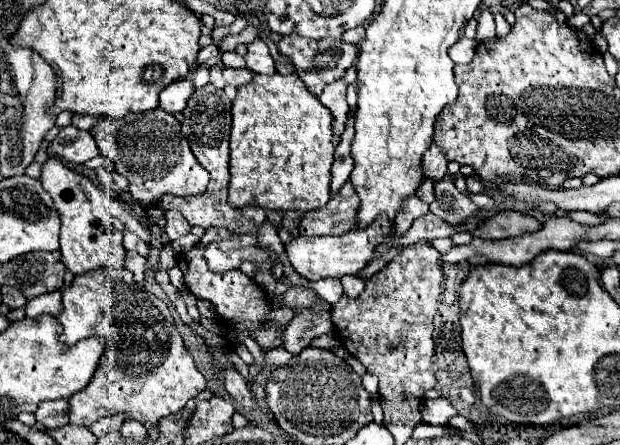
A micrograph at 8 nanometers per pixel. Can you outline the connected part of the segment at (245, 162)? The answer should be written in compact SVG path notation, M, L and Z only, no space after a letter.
M280 72L272 76L254 76L246 86L238 86L238 94L232 102L232 132L230 132L230 188L228 204L242 208L248 204L270 210L316 210L330 200L330 168L334 164L332 144L332 112L320 104L296 72L284 76Z

